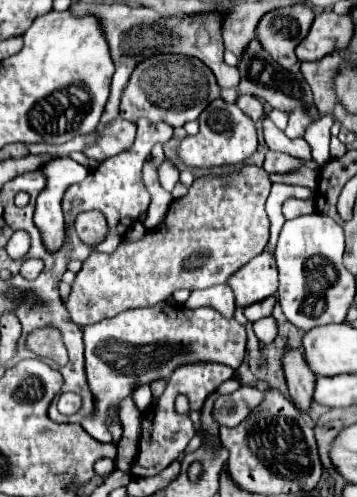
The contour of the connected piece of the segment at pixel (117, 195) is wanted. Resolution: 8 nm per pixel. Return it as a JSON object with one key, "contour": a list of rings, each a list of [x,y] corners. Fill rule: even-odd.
{"contour":[[[139,119],[137,121],[137,139],[135,139],[135,145],[117,155],[117,157],[109,157],[105,159],[93,173],[89,173],[89,177],[79,183],[79,185],[71,185],[67,191],[73,193],[73,199],[81,199],[81,209],[79,211],[101,211],[107,219],[107,235],[103,239],[103,243],[95,245],[95,247],[89,247],[85,245],[77,235],[75,235],[75,229],[69,227],[67,231],[73,231],[71,235],[71,241],[65,241],[63,247],[73,251],[73,257],[83,261],[85,257],[91,255],[91,251],[105,251],[105,253],[113,253],[117,249],[117,245],[121,243],[125,231],[137,221],[139,213],[147,211],[149,207],[149,193],[145,189],[145,185],[141,183],[141,167],[143,163],[147,161],[147,157],[151,155],[151,149],[161,143],[165,145],[169,139],[173,137],[173,127],[169,127],[167,123],[153,123],[149,119]]]}

